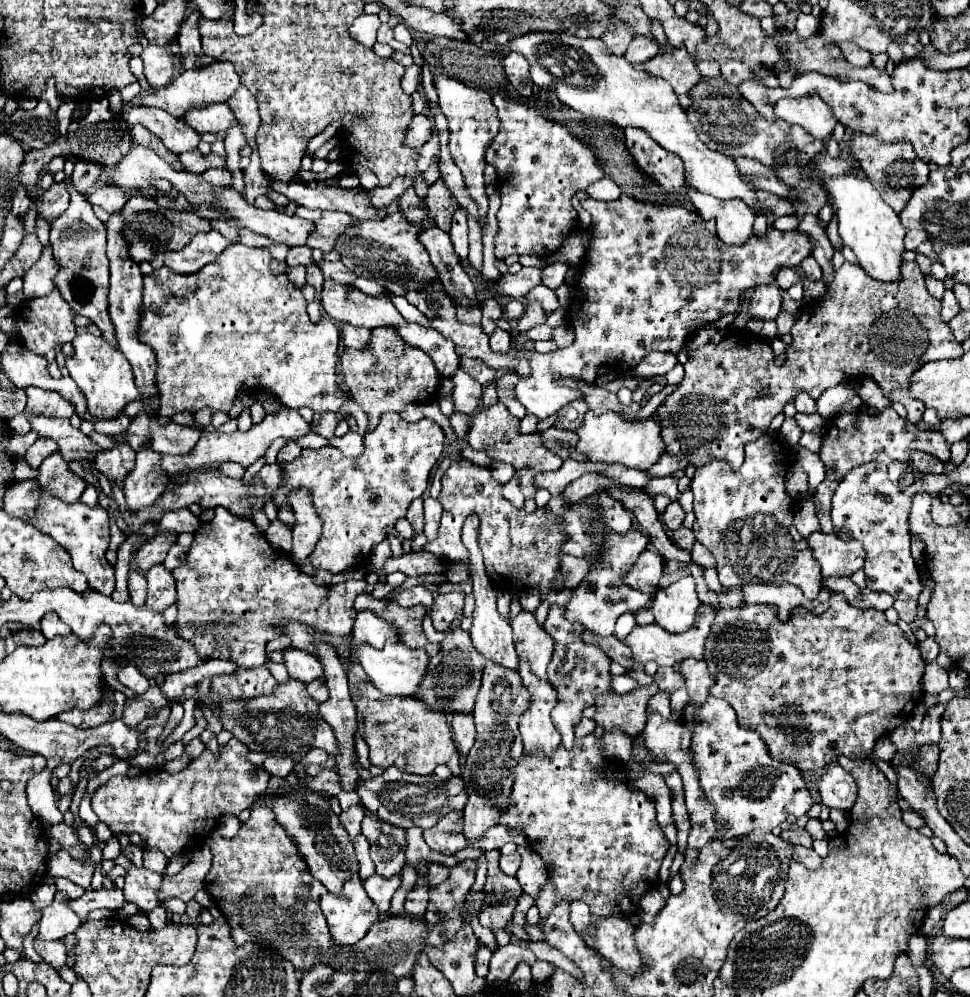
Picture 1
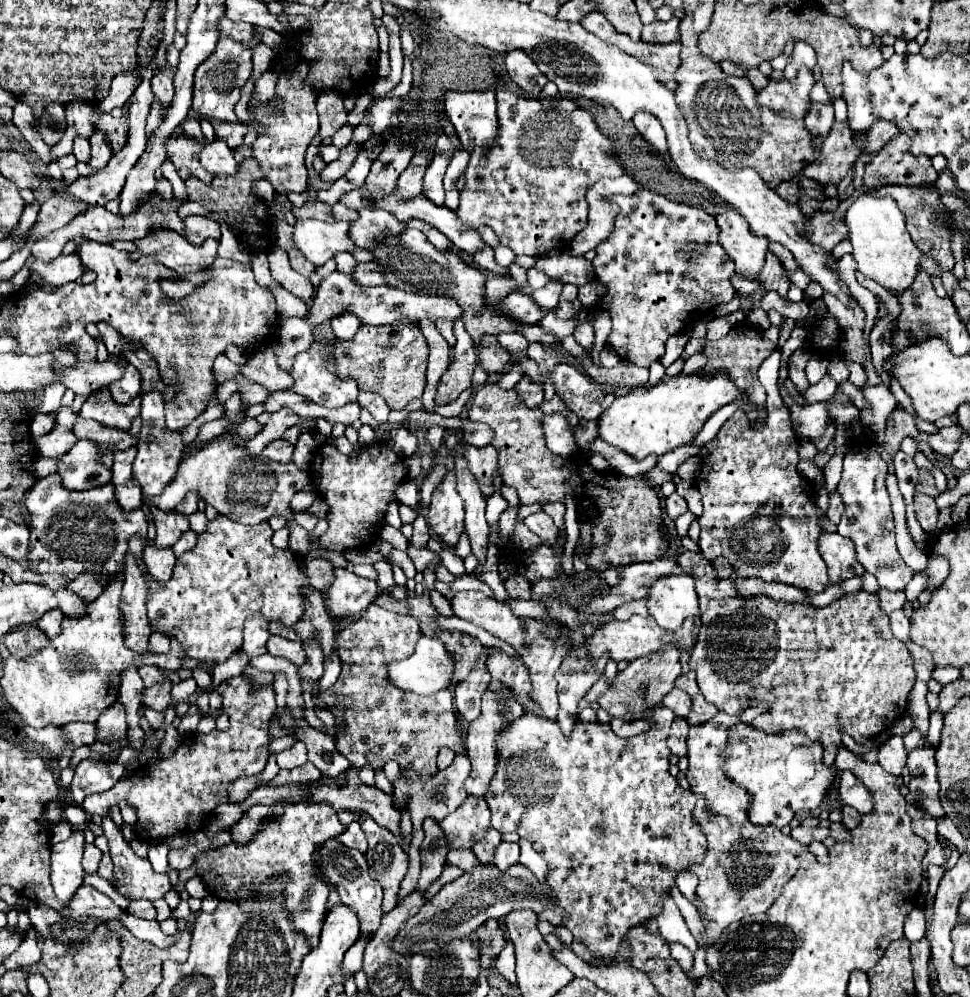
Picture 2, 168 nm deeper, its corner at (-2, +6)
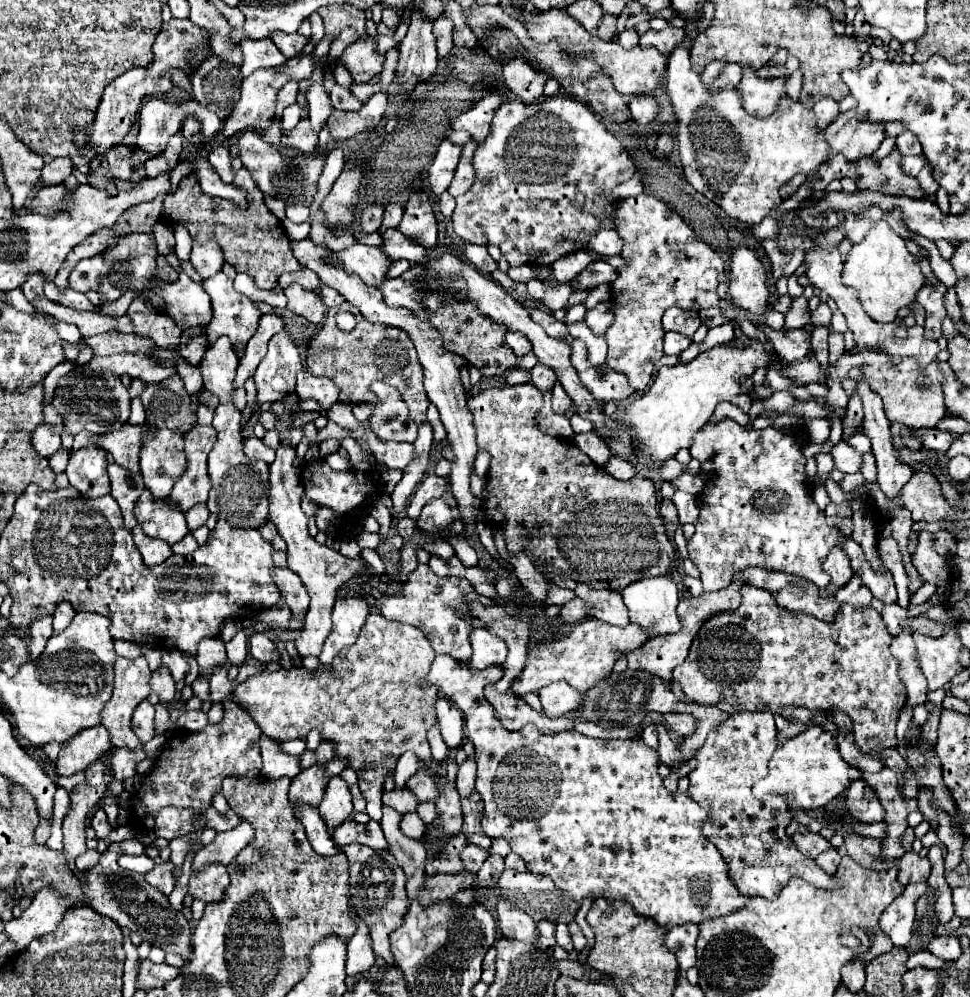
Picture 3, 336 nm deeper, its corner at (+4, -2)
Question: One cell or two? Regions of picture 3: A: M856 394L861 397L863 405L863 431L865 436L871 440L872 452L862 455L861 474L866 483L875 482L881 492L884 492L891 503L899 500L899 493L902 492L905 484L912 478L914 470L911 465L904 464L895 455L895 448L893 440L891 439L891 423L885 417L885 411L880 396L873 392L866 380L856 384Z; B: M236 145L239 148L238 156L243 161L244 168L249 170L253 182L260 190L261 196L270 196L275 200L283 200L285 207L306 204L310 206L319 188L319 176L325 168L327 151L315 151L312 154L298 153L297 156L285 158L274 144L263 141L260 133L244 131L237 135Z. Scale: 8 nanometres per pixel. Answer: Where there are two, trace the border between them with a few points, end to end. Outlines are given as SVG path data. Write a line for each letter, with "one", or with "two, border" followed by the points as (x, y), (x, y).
A: two, border (872, 452), (875, 460), (875, 481)
B: one

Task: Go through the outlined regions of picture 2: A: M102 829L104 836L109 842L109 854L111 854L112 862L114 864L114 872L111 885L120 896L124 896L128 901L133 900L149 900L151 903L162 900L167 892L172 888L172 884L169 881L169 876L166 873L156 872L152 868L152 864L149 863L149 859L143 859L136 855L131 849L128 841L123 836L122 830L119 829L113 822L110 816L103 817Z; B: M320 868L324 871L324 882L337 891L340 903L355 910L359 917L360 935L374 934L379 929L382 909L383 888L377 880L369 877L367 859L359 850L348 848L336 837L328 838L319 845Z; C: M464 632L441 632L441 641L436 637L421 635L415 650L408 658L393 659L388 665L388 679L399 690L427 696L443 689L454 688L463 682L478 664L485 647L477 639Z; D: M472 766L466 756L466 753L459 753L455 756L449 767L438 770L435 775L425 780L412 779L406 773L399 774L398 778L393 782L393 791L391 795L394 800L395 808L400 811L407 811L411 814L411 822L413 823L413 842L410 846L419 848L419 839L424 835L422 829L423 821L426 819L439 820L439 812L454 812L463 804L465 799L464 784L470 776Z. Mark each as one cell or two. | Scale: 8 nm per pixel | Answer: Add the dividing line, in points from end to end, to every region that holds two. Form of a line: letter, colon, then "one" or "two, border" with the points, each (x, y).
A: one
B: one
C: two, border (441, 641), (453, 664), (449, 682), (450, 687)
D: one

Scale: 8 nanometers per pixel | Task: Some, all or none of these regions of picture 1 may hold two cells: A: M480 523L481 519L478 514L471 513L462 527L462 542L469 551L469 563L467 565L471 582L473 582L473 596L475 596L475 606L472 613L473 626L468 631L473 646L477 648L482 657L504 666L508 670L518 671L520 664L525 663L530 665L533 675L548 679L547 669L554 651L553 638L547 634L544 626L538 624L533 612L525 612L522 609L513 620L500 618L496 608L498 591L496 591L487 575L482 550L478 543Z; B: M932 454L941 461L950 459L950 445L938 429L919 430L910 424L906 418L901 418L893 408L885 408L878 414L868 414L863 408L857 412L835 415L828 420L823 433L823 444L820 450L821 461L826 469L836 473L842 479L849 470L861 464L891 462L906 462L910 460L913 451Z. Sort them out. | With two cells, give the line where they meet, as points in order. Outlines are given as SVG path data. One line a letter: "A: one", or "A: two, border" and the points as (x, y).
A: two, border (510, 620), (514, 650), (522, 662)
B: one

